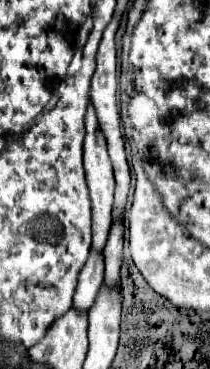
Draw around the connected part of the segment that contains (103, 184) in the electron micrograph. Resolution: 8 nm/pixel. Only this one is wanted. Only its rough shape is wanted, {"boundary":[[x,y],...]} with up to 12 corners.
{"boundary":[[93,104],[85,112],[83,164],[93,202],[93,250],[111,228],[113,166]]}

